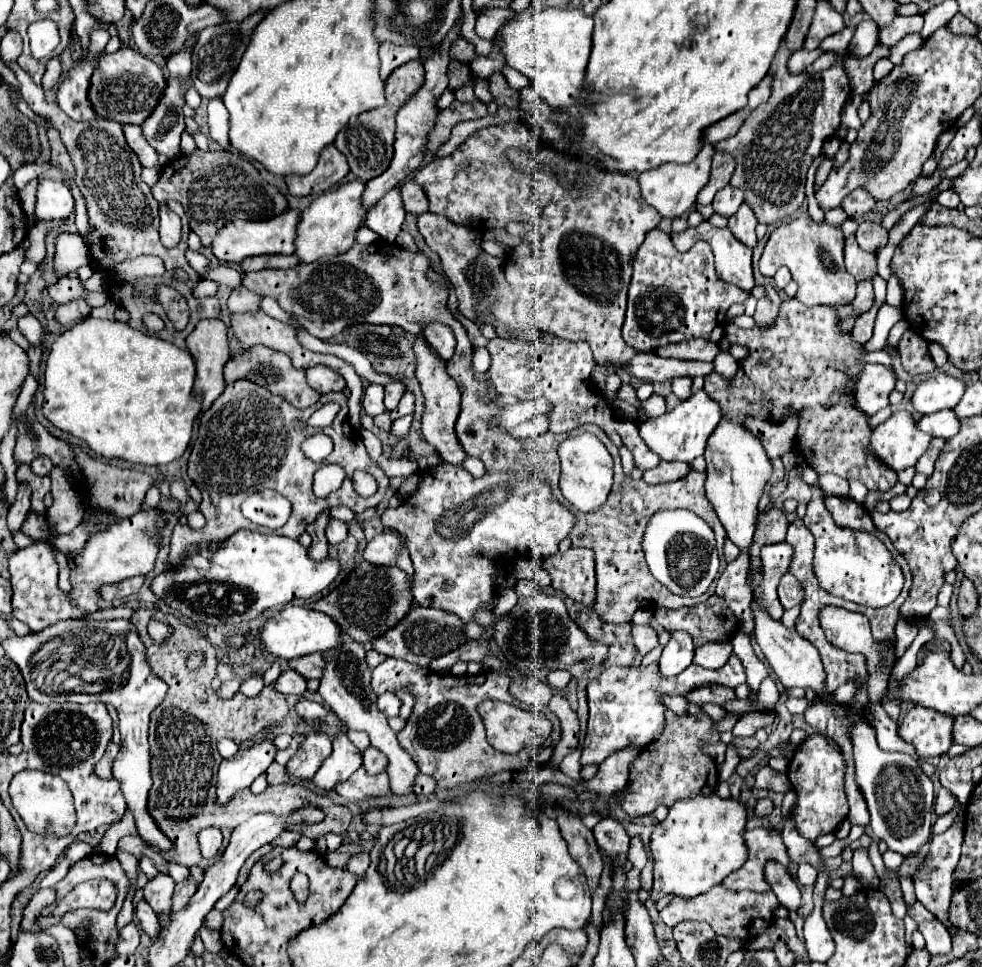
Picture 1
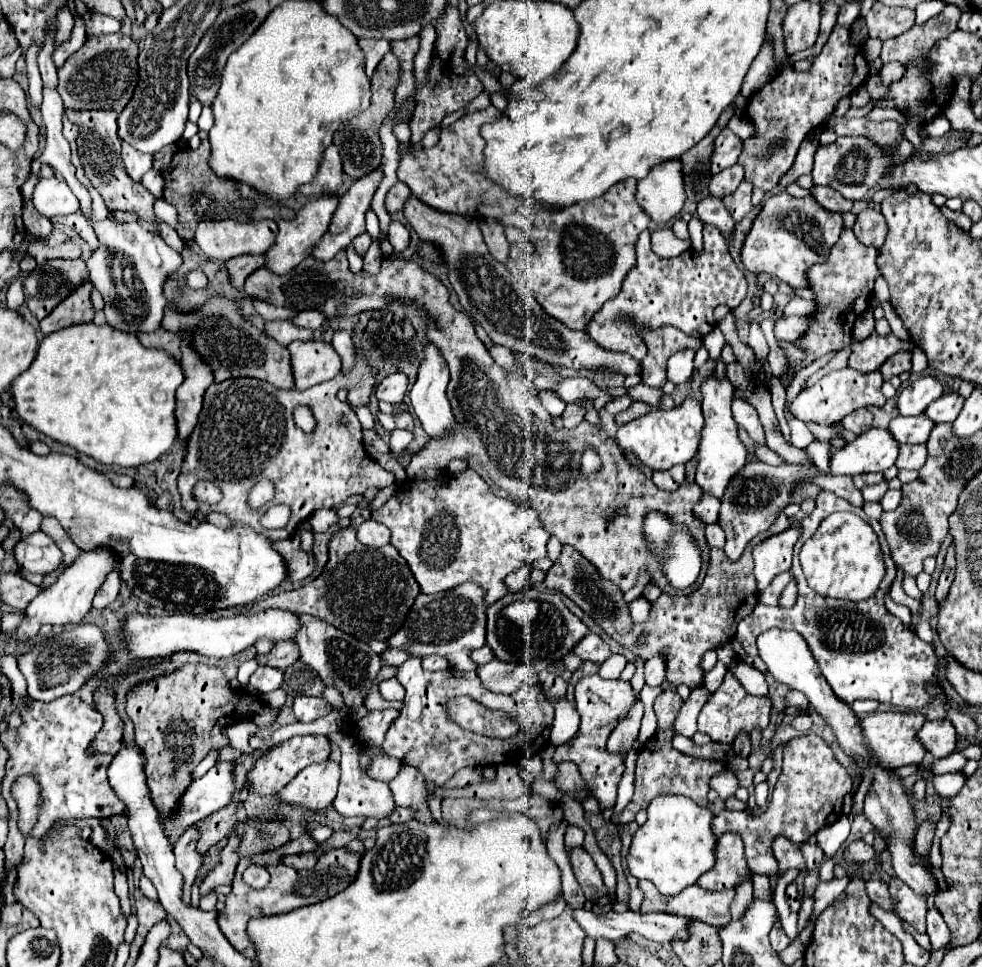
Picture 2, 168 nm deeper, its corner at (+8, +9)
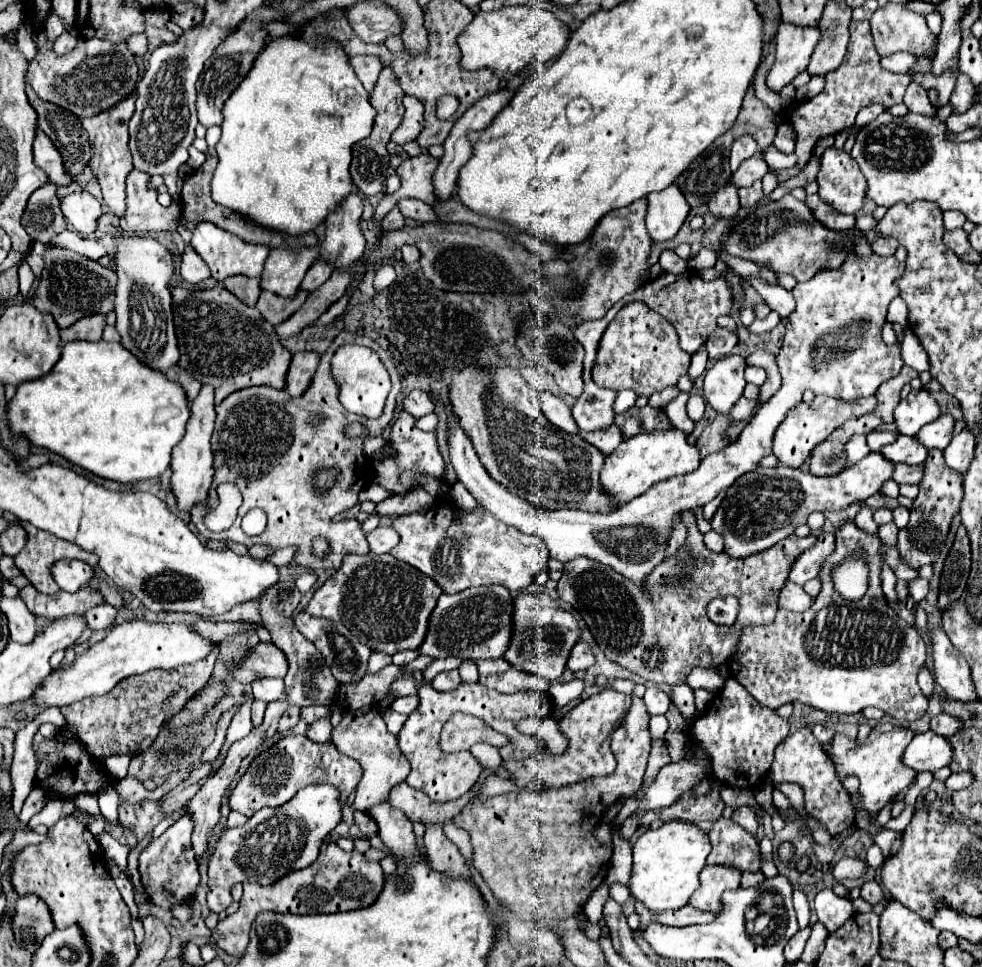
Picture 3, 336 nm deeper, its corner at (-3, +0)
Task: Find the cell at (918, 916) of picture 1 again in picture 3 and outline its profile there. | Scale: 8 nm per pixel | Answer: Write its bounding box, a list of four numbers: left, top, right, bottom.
[860,880,884,904]

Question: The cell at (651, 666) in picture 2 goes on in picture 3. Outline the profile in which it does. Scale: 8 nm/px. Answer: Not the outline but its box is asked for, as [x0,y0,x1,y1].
[644,686,670,714]

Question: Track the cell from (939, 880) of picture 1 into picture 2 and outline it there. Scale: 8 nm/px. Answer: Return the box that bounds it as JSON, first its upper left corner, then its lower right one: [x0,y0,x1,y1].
[927,907,951,951]

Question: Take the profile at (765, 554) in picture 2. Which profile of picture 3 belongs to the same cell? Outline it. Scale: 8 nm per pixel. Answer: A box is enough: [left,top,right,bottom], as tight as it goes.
[788,532,834,586]

